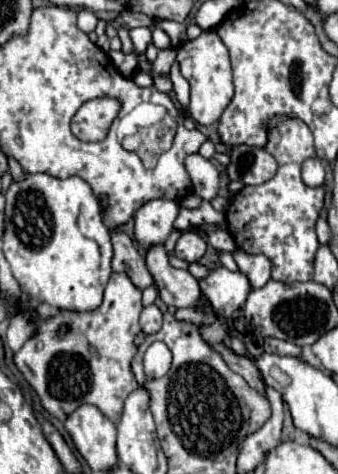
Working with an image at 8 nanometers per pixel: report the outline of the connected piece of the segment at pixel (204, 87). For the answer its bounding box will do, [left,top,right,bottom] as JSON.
[177,30,233,126]

